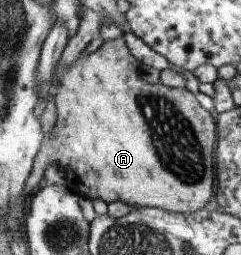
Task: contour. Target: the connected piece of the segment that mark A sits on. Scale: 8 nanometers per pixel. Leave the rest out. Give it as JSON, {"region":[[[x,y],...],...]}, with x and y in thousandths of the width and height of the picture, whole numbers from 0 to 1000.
{"region":[[[510,141],[477,157],[444,157],[402,196],[361,216],[332,216],[282,267],[241,286],[241,341],[224,341],[220,380],[237,435],[237,475],[220,506],[199,518],[199,533],[178,537],[170,553],[170,608],[145,608],[145,639],[137,639],[137,686],[120,702],[120,749],[137,749],[137,733],[183,722],[191,663],[212,639],[245,643],[315,725],[324,757],[369,780],[419,780],[440,800],[469,788],[506,788],[527,804],[544,804],[552,827],[560,816],[631,812],[643,820],[693,824],[697,831],[817,831],[851,812],[876,773],[892,765],[892,569],[905,569],[909,514],[905,482],[892,482],[892,459],[842,424],[826,404],[817,376],[801,373],[784,349],[710,345],[676,333],[668,322],[647,329],[610,325],[589,310],[593,255],[568,239]]]}

